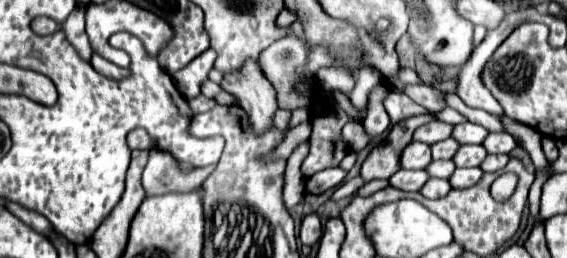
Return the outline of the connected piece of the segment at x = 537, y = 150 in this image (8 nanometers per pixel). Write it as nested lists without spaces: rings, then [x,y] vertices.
[[[498,116],[498,118],[500,118],[500,122],[502,122],[502,126],[504,126],[504,130],[506,130],[508,134],[512,134],[514,140],[516,140],[524,150],[528,150],[534,166],[536,166],[538,170],[544,168],[544,166],[548,164],[548,160],[544,158],[542,148],[540,148],[540,134],[538,134],[536,130],[532,130],[530,126],[524,126],[524,124],[520,124],[520,122],[514,122],[514,120],[506,118],[506,116]]]

